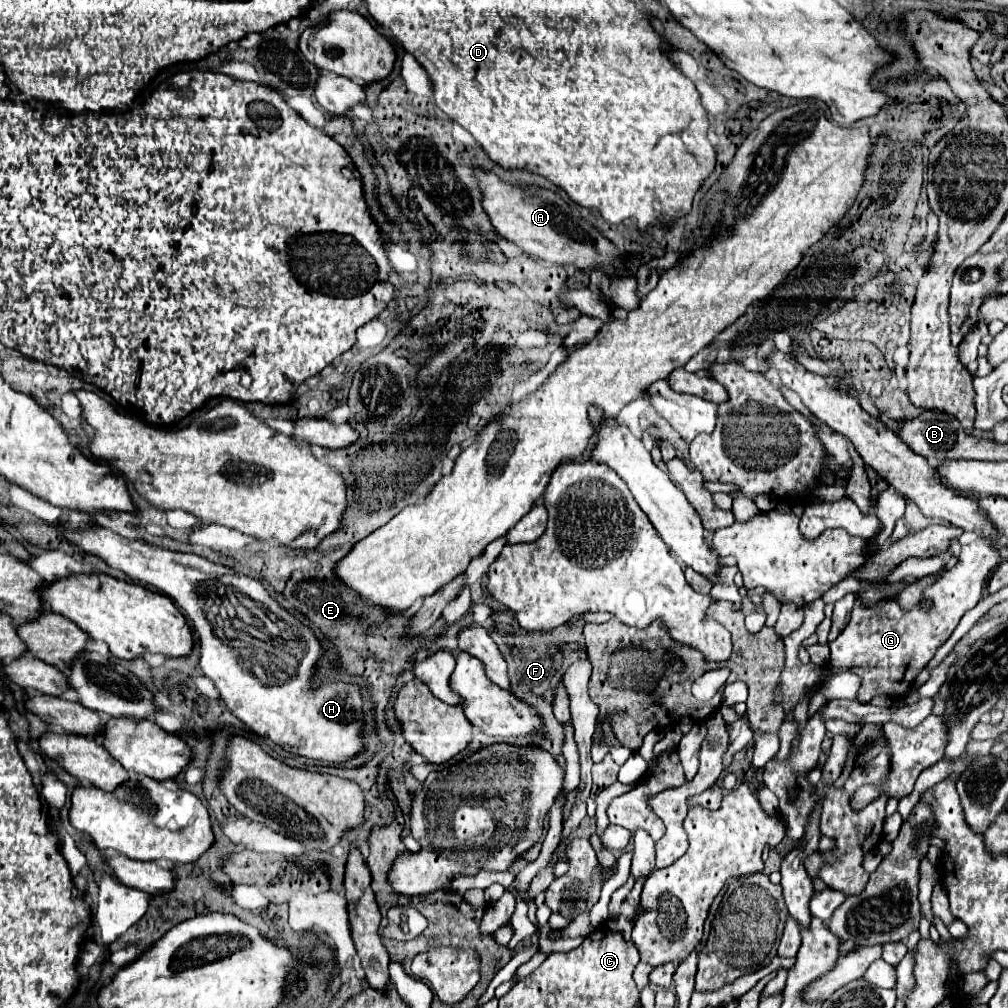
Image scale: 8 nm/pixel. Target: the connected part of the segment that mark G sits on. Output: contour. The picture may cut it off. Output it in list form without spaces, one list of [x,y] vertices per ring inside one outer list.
[[[971,543],[961,551],[961,557],[953,569],[923,591],[923,597],[933,601],[933,609],[927,613],[921,609],[921,601],[911,609],[903,611],[897,599],[879,601],[873,607],[865,606],[858,598],[851,611],[849,629],[845,629],[835,641],[829,643],[829,665],[825,665],[827,675],[837,675],[841,671],[851,671],[861,677],[859,701],[869,703],[875,695],[891,693],[893,697],[903,697],[911,689],[915,677],[935,655],[935,651],[949,639],[959,619],[973,609],[983,597],[985,583],[989,581],[993,569],[1001,563],[999,551],[993,551],[989,543]]]

